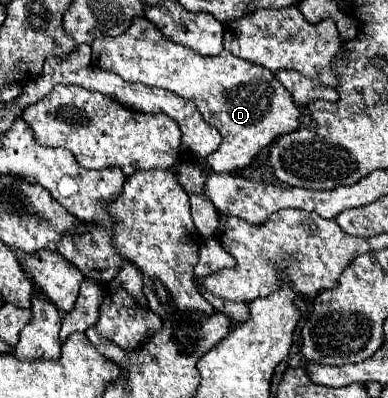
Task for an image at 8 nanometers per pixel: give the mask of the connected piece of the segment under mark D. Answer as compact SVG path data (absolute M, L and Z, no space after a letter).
M136 17L132 21L132 25L118 37L106 35L106 37L94 39L92 65L106 69L106 71L114 71L130 83L144 83L150 87L160 87L160 89L176 93L178 97L192 101L198 107L202 119L208 125L216 127L218 133L222 135L222 145L214 153L210 153L210 157L206 157L206 163L216 173L224 173L224 171L232 173L236 169L246 169L252 163L252 159L268 143L272 143L280 133L298 129L298 125L300 125L302 109L294 103L292 95L276 79L274 73L270 73L268 69L262 69L260 65L254 65L250 61L242 61L240 57L234 57L230 51L222 51L220 55L214 55L214 57L202 57L196 51L192 51L190 47L178 45L172 39L164 37L160 33L160 29L154 23L150 23L146 17Z

